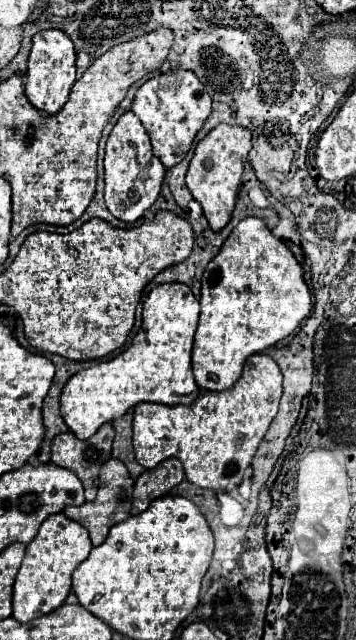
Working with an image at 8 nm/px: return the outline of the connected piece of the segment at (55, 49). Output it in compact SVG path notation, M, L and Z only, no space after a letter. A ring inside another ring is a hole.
M46 29L36 33L32 39L32 51L28 57L28 73L26 73L26 87L24 87L28 101L38 111L46 115L54 115L68 101L74 81L76 81L76 53L68 35L56 29Z

